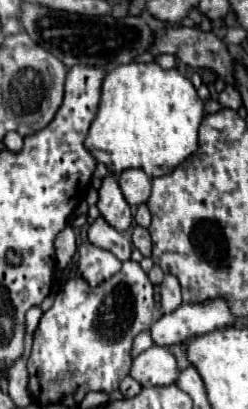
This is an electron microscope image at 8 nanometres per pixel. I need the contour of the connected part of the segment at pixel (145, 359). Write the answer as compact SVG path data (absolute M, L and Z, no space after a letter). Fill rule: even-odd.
M151 346L131 364L131 378L145 386L169 386L177 380L177 364L173 354L163 346Z

